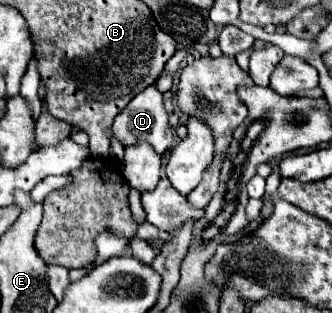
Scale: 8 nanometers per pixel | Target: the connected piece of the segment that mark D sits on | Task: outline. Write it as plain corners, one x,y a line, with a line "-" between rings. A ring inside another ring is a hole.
148,86
116,116
114,136
124,146
148,142
158,154
164,154
174,140
168,118
170,114
166,112
164,104
158,104
156,86

